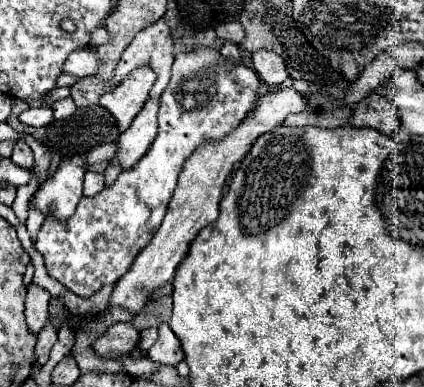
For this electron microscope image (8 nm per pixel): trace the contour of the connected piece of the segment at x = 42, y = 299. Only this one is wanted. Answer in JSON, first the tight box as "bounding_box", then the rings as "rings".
{"bounding_box":[26,283,50,333],"rings":[[[30,283],[26,295],[26,323],[32,333],[38,333],[44,327],[48,319],[48,307],[50,307],[50,293],[44,287]]]}

